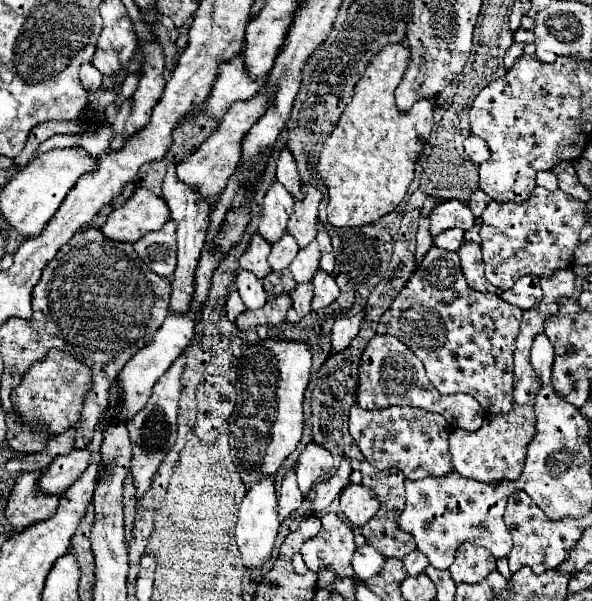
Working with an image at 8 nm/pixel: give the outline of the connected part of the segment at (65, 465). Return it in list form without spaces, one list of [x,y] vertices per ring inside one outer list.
[[[107,415],[101,419],[101,423],[97,425],[95,437],[91,441],[91,445],[87,445],[85,449],[73,449],[69,455],[59,455],[53,459],[53,463],[41,473],[37,489],[41,493],[49,493],[49,495],[57,495],[61,497],[65,493],[67,487],[73,485],[73,481],[77,481],[77,477],[91,465],[91,463],[99,463],[101,455],[99,455],[99,447],[101,447],[101,429],[105,425]]]

